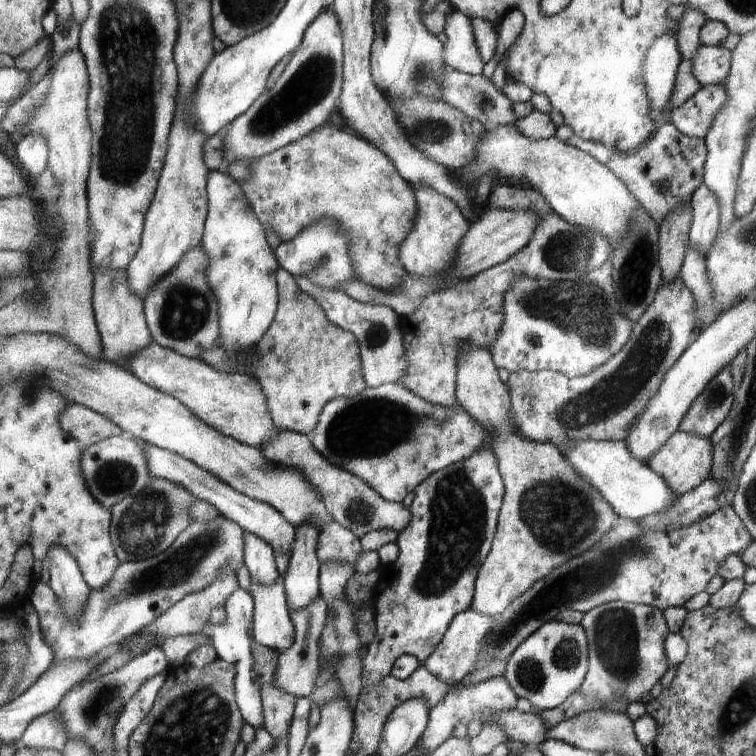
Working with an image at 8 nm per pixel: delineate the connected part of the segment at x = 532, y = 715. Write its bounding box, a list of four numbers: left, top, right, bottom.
[494,708,546,747]

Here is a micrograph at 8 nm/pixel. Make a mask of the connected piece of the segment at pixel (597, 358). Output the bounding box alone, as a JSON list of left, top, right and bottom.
[490,260,634,378]

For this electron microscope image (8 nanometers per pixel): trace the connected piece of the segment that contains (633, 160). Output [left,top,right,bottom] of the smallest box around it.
[568,120,705,226]

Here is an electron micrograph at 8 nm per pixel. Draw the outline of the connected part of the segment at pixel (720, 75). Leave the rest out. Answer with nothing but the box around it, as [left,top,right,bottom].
[689,45,732,86]

